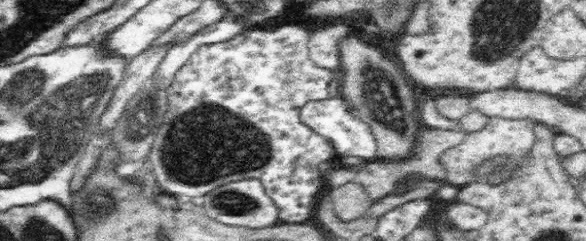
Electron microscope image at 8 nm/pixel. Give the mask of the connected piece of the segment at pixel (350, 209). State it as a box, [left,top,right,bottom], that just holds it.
[328,182,374,223]

